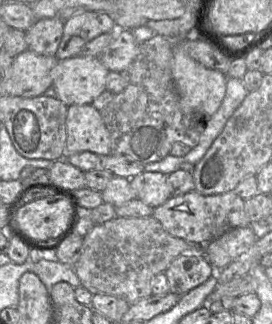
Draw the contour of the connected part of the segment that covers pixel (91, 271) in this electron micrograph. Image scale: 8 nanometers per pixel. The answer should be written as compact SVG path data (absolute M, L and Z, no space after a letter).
M115 217L101 224L96 224L83 238L82 253L73 266L81 286L93 295L109 294L125 300L130 306L142 298L152 295L152 279L166 271L170 263L181 254L202 253L203 246L193 244L169 234L154 217L127 218Z

